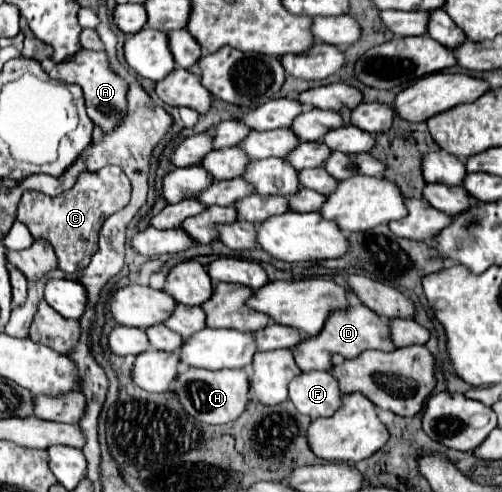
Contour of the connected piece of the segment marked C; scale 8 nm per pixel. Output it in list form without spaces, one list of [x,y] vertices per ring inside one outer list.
[[[105,166],[99,172],[81,172],[75,186],[57,198],[49,198],[37,190],[25,190],[17,208],[17,220],[29,226],[37,240],[47,240],[63,272],[79,272],[89,266],[91,256],[97,252],[99,230],[111,214],[129,204],[131,184],[119,166]]]

